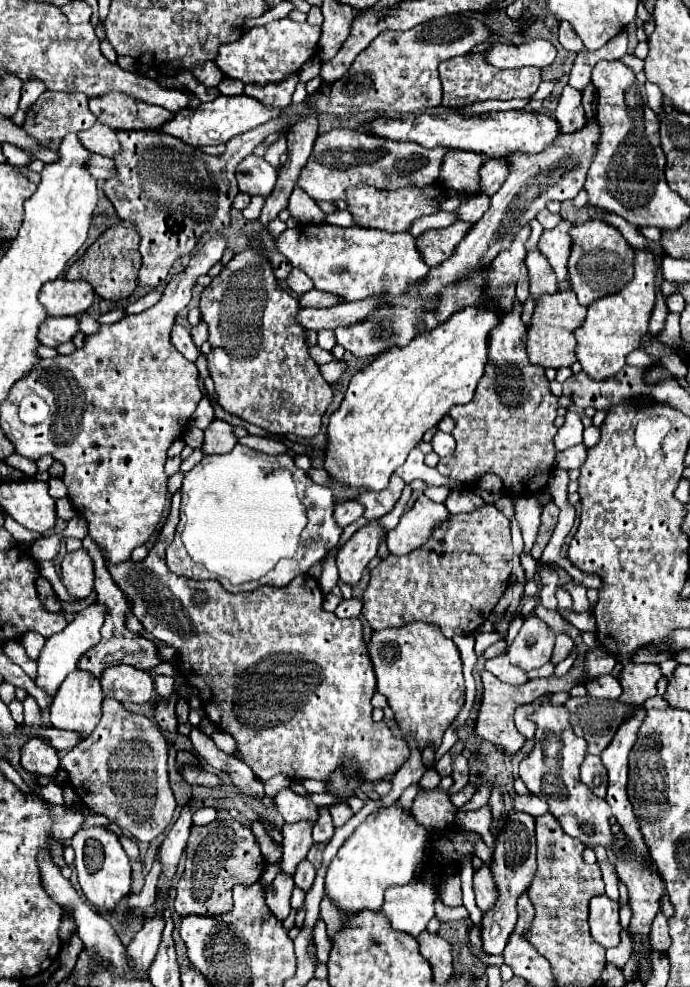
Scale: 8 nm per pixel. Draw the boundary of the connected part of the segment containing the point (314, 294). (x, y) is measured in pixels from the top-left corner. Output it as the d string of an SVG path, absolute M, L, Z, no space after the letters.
M311 289L311 291L303 293L303 295L299 295L299 303L303 307L333 307L333 305L343 303L343 299L341 297L335 297L333 293Z

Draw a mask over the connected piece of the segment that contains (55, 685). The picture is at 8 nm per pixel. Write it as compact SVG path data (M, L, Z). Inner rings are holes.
M93 603L93 605L89 605L87 609L79 611L79 613L75 615L75 619L73 619L61 633L55 633L55 635L51 635L51 637L45 641L45 647L41 649L41 655L39 655L39 659L37 659L39 669L37 669L35 685L37 685L39 689L43 689L43 691L45 691L47 695L51 695L51 697L57 693L61 681L63 681L71 671L77 669L79 657L81 657L87 649L91 649L93 645L99 643L99 639L101 639L99 629L101 629L103 623L105 623L105 615L107 615L107 607L101 605L101 603Z

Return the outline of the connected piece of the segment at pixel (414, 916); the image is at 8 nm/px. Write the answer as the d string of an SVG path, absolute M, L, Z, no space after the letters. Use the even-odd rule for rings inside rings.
M423 877L409 881L403 887L387 889L381 913L391 921L391 927L409 935L419 935L435 915L435 889Z

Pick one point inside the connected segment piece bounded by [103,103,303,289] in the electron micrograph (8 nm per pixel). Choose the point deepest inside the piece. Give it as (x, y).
(173, 192)

